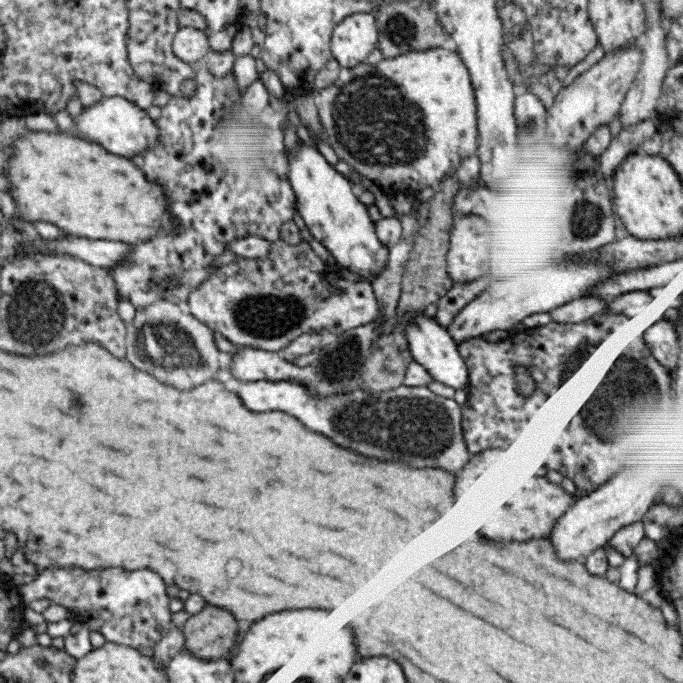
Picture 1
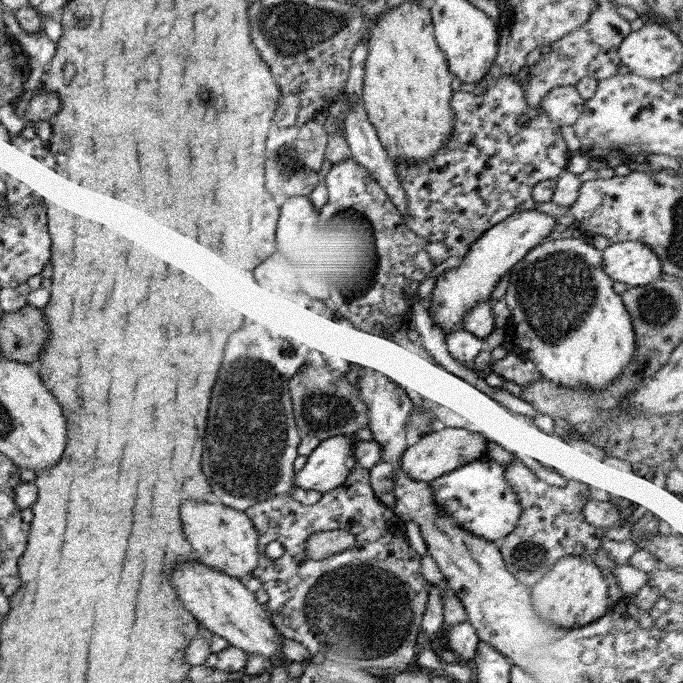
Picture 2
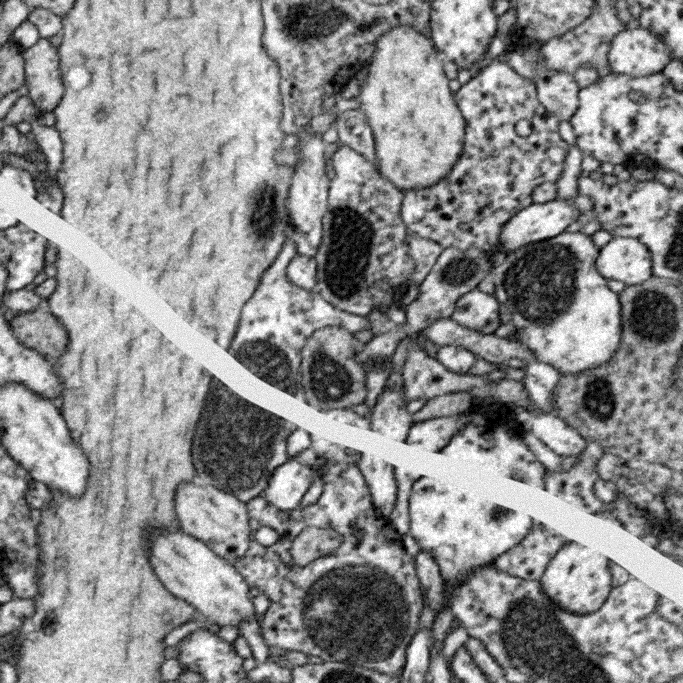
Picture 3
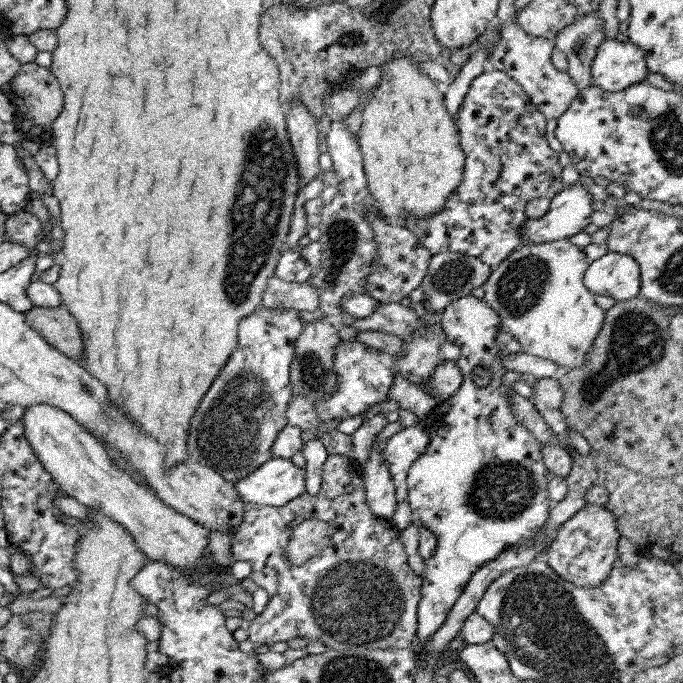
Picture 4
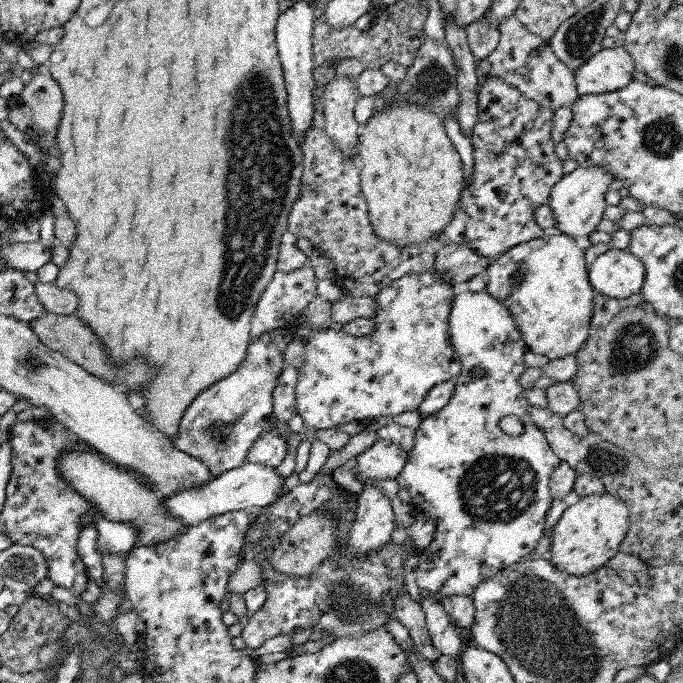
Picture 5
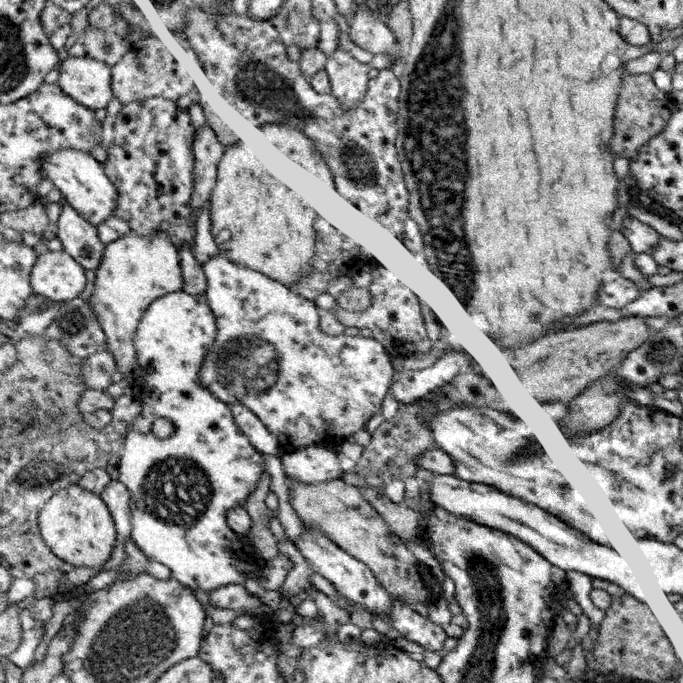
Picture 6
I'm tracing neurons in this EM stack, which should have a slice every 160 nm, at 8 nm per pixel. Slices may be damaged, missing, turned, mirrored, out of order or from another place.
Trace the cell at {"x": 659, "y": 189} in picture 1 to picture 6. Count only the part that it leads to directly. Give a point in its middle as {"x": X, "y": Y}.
{"x": 78, "y": 526}

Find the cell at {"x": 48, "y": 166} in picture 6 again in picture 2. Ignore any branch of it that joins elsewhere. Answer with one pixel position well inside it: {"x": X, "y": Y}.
{"x": 458, "y": 289}

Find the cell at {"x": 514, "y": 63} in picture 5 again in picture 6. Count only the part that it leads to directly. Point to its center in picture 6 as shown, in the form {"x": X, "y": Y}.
{"x": 157, "y": 67}

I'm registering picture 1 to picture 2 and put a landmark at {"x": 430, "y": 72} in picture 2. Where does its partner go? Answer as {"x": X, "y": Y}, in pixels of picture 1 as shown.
{"x": 112, "y": 169}

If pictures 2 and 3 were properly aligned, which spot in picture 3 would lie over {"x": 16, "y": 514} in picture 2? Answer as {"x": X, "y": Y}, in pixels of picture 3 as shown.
{"x": 17, "y": 511}

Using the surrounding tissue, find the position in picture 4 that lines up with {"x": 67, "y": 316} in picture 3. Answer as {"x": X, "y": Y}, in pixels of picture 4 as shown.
{"x": 72, "y": 307}

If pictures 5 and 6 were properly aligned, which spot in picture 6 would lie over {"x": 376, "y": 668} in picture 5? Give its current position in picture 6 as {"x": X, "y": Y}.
{"x": 302, "y": 671}

